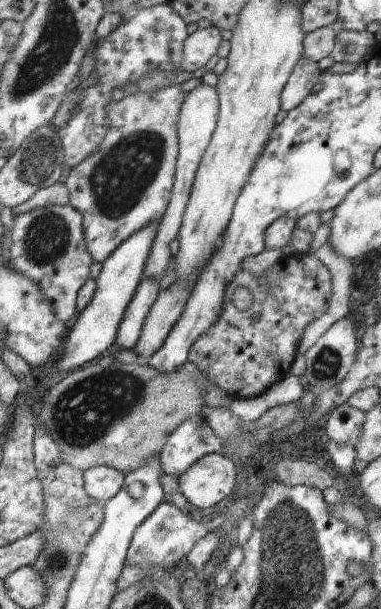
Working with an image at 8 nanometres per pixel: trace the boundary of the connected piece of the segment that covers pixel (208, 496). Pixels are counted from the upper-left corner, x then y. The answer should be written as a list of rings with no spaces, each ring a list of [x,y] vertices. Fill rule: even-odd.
[[[210,453],[195,462],[178,479],[179,492],[194,506],[210,508],[234,493],[238,467],[232,456]]]

